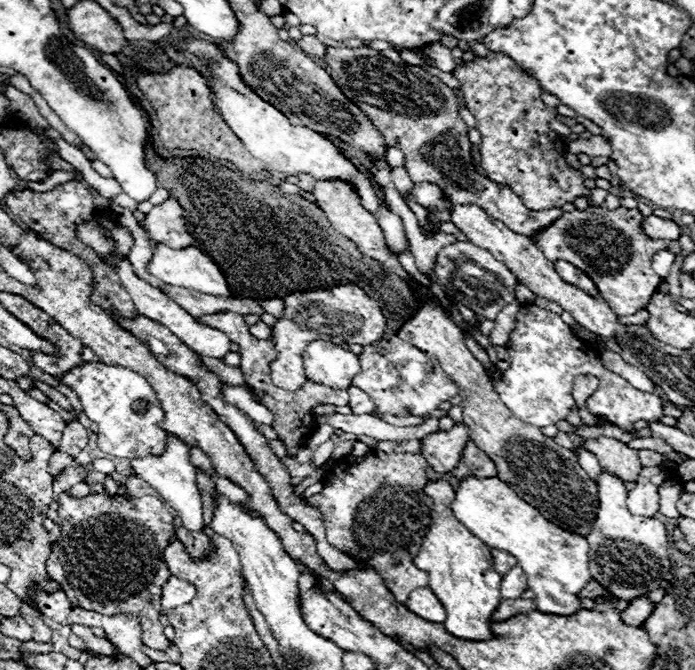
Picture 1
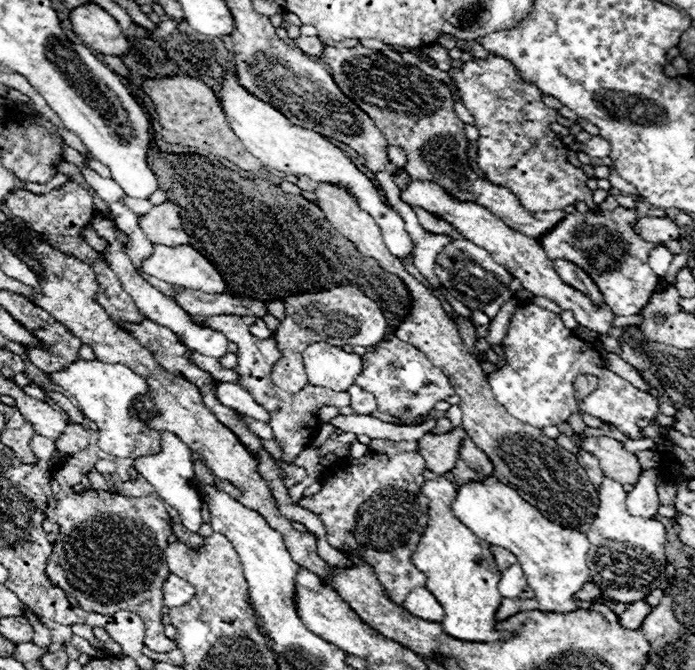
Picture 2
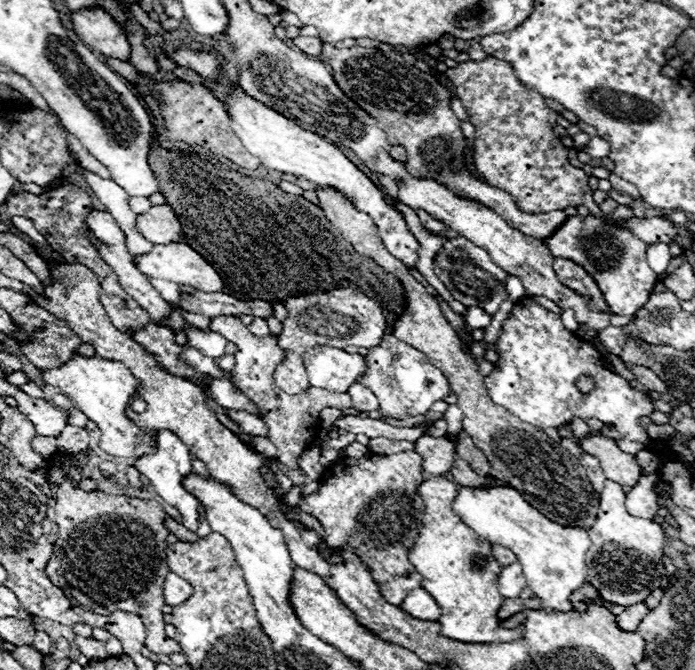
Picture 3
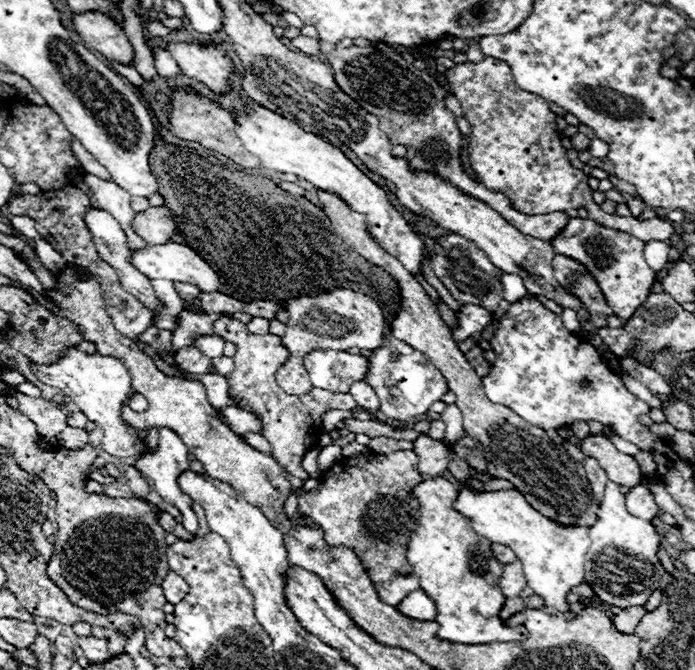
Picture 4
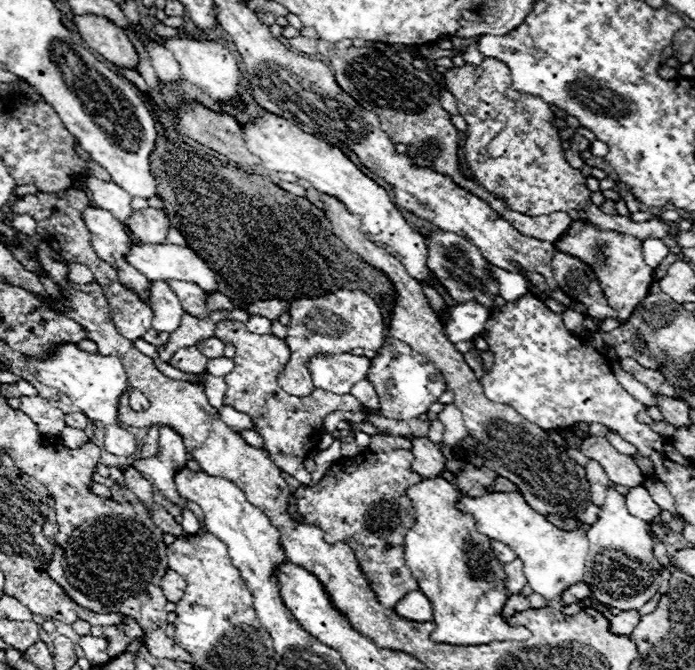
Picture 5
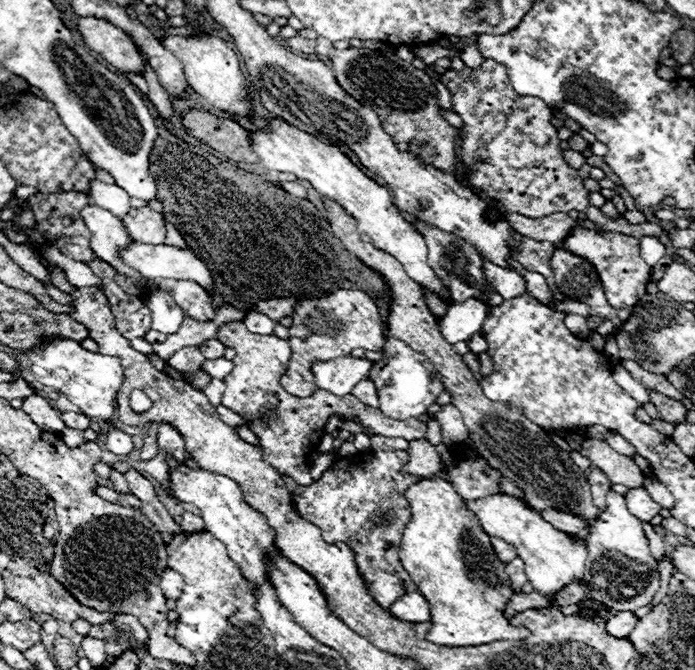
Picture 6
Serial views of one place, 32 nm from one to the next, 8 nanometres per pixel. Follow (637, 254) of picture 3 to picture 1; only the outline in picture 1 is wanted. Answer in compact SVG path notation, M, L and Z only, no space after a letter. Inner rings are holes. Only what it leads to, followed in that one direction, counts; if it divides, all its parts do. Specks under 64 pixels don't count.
M590 206L584 212L564 212L562 220L556 220L546 232L538 232L534 242L548 260L570 260L576 268L586 272L602 298L618 316L636 314L644 308L650 296L658 290L662 278L652 270L650 260L656 250L668 246L668 240L650 240L640 230L642 214L634 208L616 208L604 210L600 206Z

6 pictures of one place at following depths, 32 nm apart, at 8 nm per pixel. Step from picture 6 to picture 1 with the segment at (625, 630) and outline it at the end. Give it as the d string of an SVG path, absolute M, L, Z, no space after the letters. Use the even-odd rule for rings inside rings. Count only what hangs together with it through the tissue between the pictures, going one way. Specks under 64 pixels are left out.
M642 596L638 600L632 600L630 606L622 612L622 622L626 626L640 626L650 616L652 610L654 610L654 604L650 604L648 598Z

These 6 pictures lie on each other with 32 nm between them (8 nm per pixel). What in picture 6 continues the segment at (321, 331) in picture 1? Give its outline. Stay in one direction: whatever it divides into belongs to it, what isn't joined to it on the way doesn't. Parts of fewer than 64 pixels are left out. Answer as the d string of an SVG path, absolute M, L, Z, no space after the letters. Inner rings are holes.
M338 290L326 298L302 300L292 316L292 326L288 328L288 344L292 348L292 358L286 374L282 376L282 386L286 392L306 398L312 396L318 386L312 372L314 362L328 362L340 356L348 356L356 348L382 350L384 346L384 322L378 314L372 298L360 290Z

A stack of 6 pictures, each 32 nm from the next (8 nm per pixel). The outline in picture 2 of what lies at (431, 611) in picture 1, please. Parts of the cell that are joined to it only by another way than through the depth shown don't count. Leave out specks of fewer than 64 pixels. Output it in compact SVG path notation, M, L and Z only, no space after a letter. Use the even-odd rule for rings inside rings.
M414 588L410 592L410 596L404 600L402 608L406 608L412 616L430 620L430 622L440 622L444 618L442 606L426 588Z

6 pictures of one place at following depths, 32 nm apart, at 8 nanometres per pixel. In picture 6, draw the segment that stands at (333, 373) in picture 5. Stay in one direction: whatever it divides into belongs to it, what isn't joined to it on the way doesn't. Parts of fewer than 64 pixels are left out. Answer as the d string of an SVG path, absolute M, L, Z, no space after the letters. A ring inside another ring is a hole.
M344 356L342 360L334 360L334 362L326 362L326 364L314 364L314 376L316 376L316 384L318 388L334 394L334 396L348 396L352 394L352 388L360 382L366 380L370 374L372 364L368 360L360 360L360 358L352 358L352 356Z

